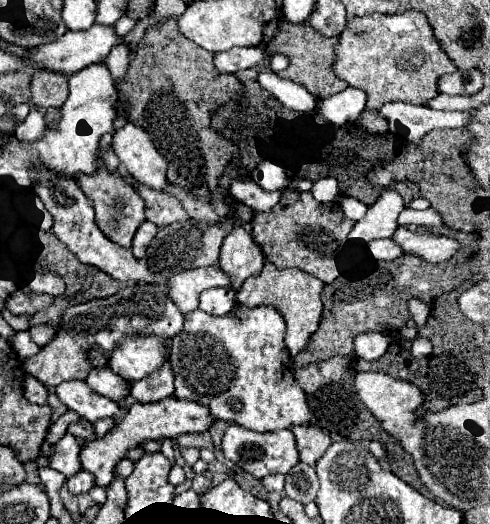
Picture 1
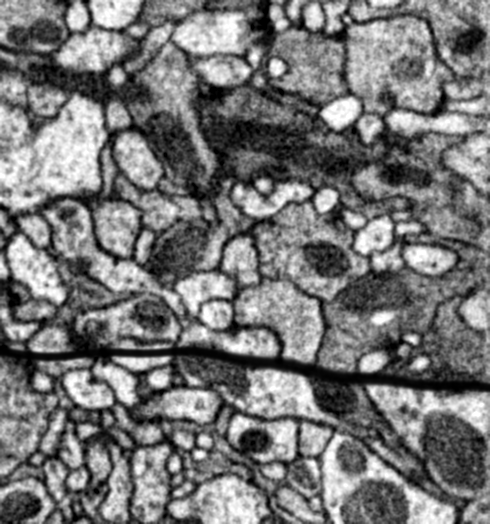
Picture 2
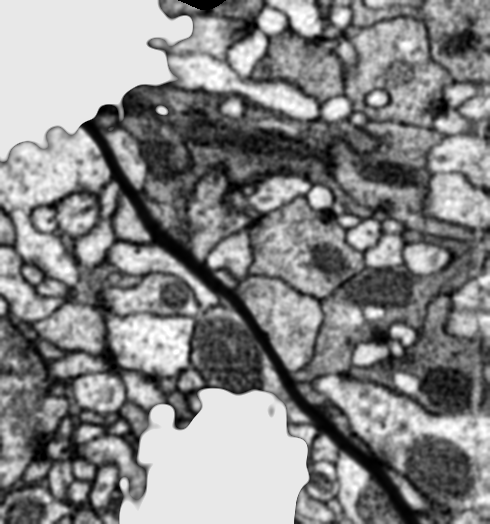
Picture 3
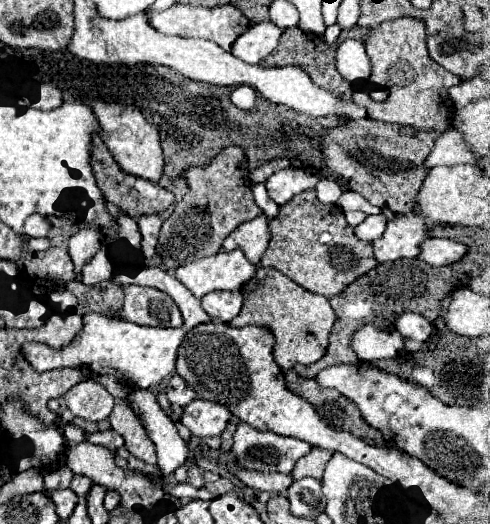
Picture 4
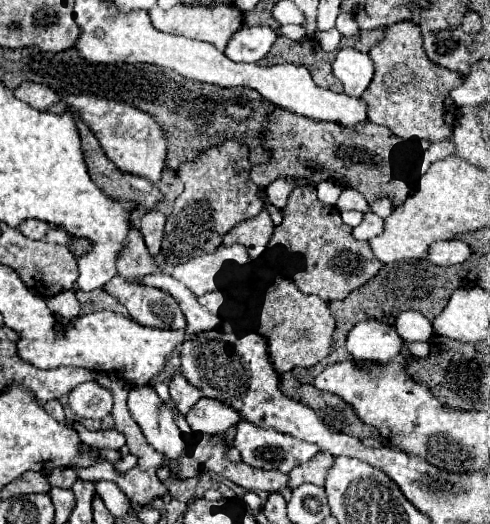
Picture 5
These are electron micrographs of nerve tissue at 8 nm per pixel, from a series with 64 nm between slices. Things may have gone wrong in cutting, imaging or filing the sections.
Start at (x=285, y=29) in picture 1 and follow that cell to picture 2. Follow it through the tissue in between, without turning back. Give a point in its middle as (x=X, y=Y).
(x=315, y=63)

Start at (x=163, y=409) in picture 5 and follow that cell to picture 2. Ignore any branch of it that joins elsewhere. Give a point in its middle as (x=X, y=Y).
(x=188, y=441)

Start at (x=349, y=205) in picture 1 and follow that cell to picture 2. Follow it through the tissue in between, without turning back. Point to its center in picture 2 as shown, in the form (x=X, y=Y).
(x=355, y=221)

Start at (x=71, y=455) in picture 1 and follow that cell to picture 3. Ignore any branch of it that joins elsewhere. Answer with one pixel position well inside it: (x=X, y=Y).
(x=83, y=470)

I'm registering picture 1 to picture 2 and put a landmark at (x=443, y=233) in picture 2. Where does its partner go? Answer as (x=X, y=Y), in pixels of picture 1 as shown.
(x=444, y=223)

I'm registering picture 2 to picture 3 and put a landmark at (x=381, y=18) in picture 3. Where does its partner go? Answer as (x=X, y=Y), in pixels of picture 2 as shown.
(x=385, y=18)

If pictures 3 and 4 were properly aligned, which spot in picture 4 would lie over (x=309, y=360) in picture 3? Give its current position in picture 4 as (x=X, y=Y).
(x=319, y=352)

